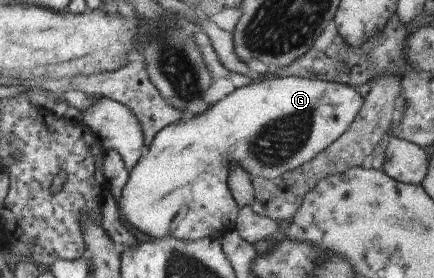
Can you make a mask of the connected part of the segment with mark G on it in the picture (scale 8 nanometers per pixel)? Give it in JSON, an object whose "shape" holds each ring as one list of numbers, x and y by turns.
{"shape":[[312,76,307,78,302,77,284,77,284,78,272,78,261,81,251,81,249,84,235,89,232,93,229,93,224,99,215,103,207,112,203,112,201,116,192,116,186,122,178,122,166,126,155,138,155,142,146,148,145,153,139,160,139,164,133,168,130,172,129,182,123,190,123,198,121,198,121,212,119,213,120,222,125,220,151,238,165,238,165,236,175,236,179,240,201,240,209,237,220,237,231,230,235,230,237,227,237,220,239,216,239,204,235,202,235,197,231,192,230,187,230,174,231,166,233,164,239,164,241,170,245,170,247,174,252,177,264,178,265,180,273,180,278,176,281,176,283,172,289,172,305,162,310,160,319,154,321,150,327,148,333,140,335,140,346,128,349,123,355,118,361,104,363,102,363,96,359,96,359,92,351,86,345,86,345,84,339,84,339,82,327,82,324,80,315,80]]}

